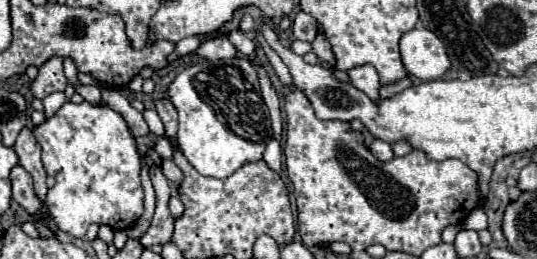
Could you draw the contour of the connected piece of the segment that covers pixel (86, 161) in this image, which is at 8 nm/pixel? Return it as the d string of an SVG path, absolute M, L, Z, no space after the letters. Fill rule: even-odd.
M66 102L50 120L34 128L34 136L42 146L44 170L56 180L46 194L46 206L62 232L84 238L90 224L126 230L142 216L142 158L128 124L118 112L102 104Z

